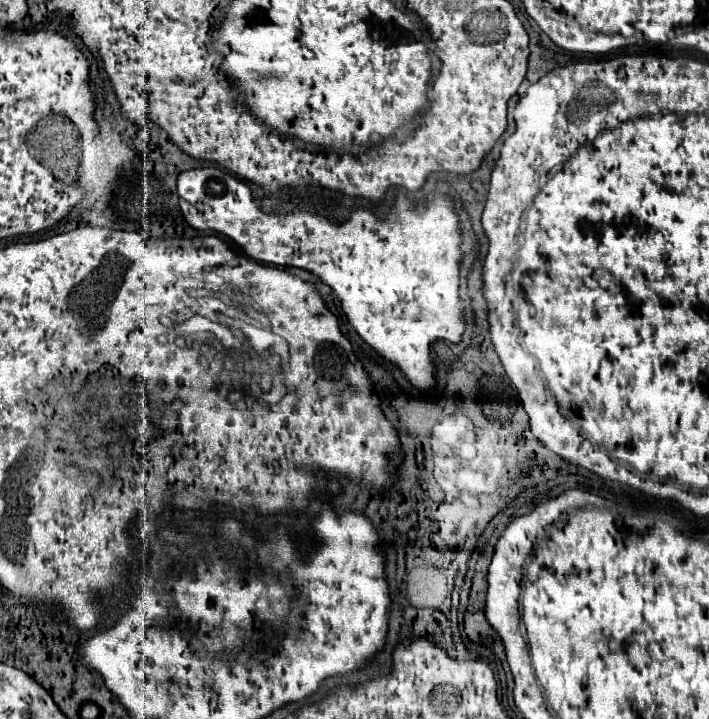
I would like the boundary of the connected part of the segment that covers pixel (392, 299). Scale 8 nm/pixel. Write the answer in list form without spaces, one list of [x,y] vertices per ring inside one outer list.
[[[201,167],[183,171],[177,177],[179,207],[185,221],[193,229],[213,229],[231,237],[251,259],[271,265],[291,265],[315,273],[327,283],[343,303],[343,311],[355,331],[385,359],[401,367],[405,377],[421,391],[429,393],[435,385],[433,365],[429,357],[429,345],[437,339],[457,343],[465,329],[463,325],[463,303],[459,299],[459,219],[451,209],[447,197],[433,197],[425,211],[413,211],[403,193],[397,193],[397,203],[389,221],[379,221],[367,209],[355,209],[345,223],[333,223],[331,219],[313,213],[305,205],[295,207],[291,213],[269,215],[259,203],[255,203],[247,183],[239,181],[221,167]]]

